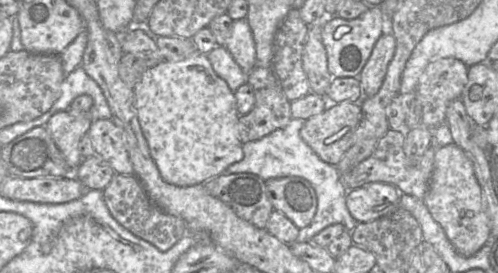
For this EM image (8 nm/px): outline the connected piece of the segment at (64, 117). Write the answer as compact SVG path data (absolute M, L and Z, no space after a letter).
M63 111L52 116L44 126L62 153L70 170L75 170L82 161L79 142L92 124L89 115L74 115Z

